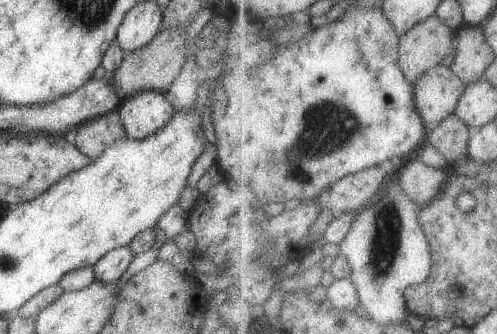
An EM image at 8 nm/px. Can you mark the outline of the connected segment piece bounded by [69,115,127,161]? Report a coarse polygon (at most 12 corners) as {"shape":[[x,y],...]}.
{"shape":[[107,115],[80,124],[69,137],[93,161],[127,134]]}

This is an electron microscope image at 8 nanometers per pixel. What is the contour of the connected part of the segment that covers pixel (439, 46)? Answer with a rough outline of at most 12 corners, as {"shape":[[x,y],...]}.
{"shape":[[438,15],[401,37],[401,66],[416,86],[458,47]]}

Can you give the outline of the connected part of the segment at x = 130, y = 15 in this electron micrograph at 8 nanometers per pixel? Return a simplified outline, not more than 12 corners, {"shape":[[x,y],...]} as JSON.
{"shape":[[155,1],[130,8],[116,32],[123,52],[144,48],[165,29]]}

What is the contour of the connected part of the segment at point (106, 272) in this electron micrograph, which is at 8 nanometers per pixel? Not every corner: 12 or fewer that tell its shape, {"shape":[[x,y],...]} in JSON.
{"shape":[[128,245],[92,266],[95,280],[118,283],[135,255]]}

